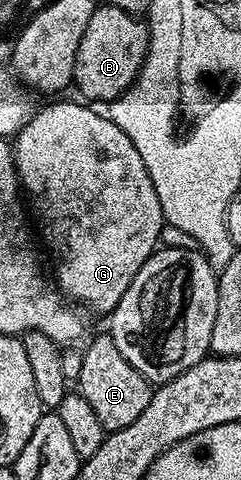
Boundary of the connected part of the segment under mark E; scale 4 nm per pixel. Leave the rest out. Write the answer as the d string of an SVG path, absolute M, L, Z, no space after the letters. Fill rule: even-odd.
M111 334L96 335L92 340L87 340L88 348L84 351L84 356L80 359L80 372L74 375L74 383L78 386L78 394L86 397L90 401L90 409L94 409L94 417L102 421L105 432L121 431L126 429L138 417L142 417L142 409L150 405L152 400L153 384L149 383L126 357L122 357L122 352L118 350L118 345L114 345Z

